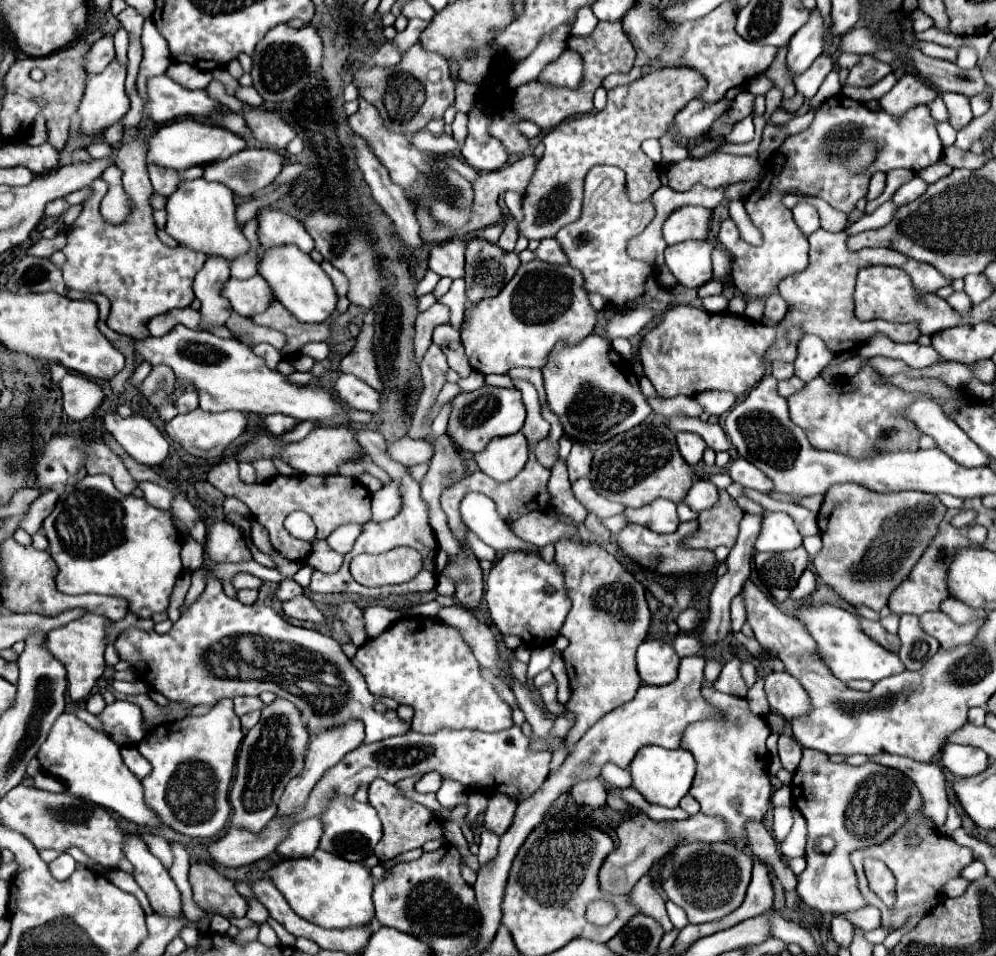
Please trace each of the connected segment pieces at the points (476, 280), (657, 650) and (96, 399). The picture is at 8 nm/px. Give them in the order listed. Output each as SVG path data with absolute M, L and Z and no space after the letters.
M478 238L470 240L468 248L466 248L466 296L468 296L468 300L480 302L484 298L498 296L500 290L504 288L504 284L508 284L508 280L512 280L518 266L520 266L520 260L514 252L504 252L502 248L482 242Z
M648 638L636 650L636 668L644 684L668 684L678 676L678 662L674 648L656 638Z
M68 374L60 382L60 388L64 394L64 412L72 420L84 420L86 416L94 414L104 400L102 388L80 374Z

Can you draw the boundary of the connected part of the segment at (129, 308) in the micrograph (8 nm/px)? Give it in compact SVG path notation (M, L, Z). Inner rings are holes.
M134 138L120 146L114 162L122 170L124 192L132 202L136 202L130 216L122 224L104 220L100 214L100 202L108 188L102 180L94 180L90 186L92 196L82 202L84 208L78 216L80 222L74 222L74 226L68 230L68 246L62 250L66 254L66 264L62 266L66 286L78 292L104 294L112 304L106 324L114 332L130 338L148 338L148 322L154 316L190 306L194 300L192 280L206 260L202 252L192 252L182 244L170 248L156 236L152 206L148 202L154 190L148 178L144 150L144 138Z

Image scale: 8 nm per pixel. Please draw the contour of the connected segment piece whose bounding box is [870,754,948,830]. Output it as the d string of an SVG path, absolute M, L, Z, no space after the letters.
M876 754L870 756L870 762L878 762L888 768L896 768L918 786L924 796L924 814L932 818L934 826L940 830L947 819L948 800L946 800L946 778L938 764L924 764L904 756L894 754Z

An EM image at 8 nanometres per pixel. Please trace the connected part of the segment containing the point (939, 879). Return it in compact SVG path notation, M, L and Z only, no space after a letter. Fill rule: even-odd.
M914 816L912 820L908 820L906 828L916 830L914 834L920 836L920 844L918 846L908 844L906 838L912 836L910 830L906 830L906 832L898 830L896 836L892 836L892 840L886 840L886 842L878 844L878 846L868 846L868 848L856 850L852 854L852 864L854 864L856 876L858 876L858 888L860 888L860 892L864 894L864 898L866 898L866 902L870 906L876 906L876 908L882 910L882 928L890 928L890 930L900 928L904 924L904 920L910 918L910 916L914 916L914 914L924 916L926 914L924 902L928 898L938 896L938 892L942 892L942 886L950 878L956 878L960 874L960 870L966 864L972 862L972 850L958 846L952 838L946 838L946 836L934 832L934 830L924 828L920 824L920 816ZM866 856L876 858L876 860L882 860L894 872L894 878L896 878L896 904L894 904L894 908L886 908L884 902L874 892L870 892L868 882L866 882L866 876L864 876L864 870L862 870L862 860Z

